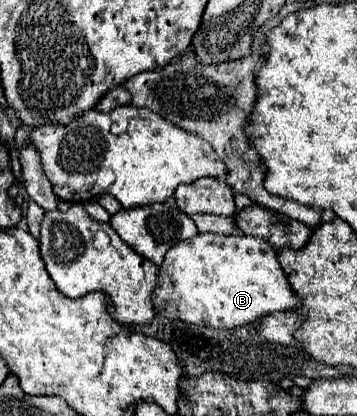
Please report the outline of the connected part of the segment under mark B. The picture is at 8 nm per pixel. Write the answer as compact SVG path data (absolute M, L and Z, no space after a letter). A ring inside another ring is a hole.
M198 234L192 240L184 240L172 246L164 262L160 264L158 284L154 288L154 308L168 320L182 320L188 324L210 326L210 328L234 328L254 324L260 316L276 310L292 310L300 304L300 298L292 292L284 270L280 268L276 250L262 238L244 234Z

